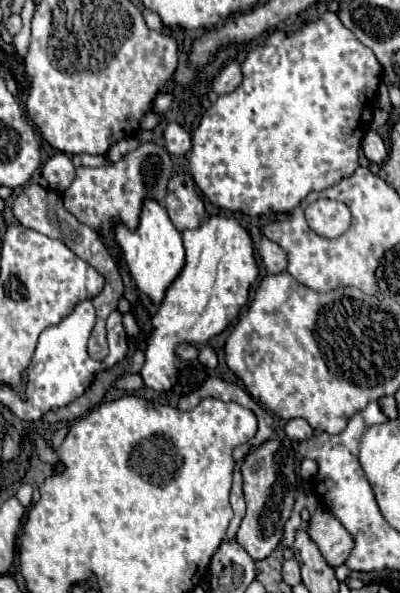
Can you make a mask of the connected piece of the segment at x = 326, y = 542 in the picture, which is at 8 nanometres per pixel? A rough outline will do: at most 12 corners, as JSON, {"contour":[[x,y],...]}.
{"contour":[[317,506],[307,524],[331,568],[347,560],[353,546],[339,520]]}

